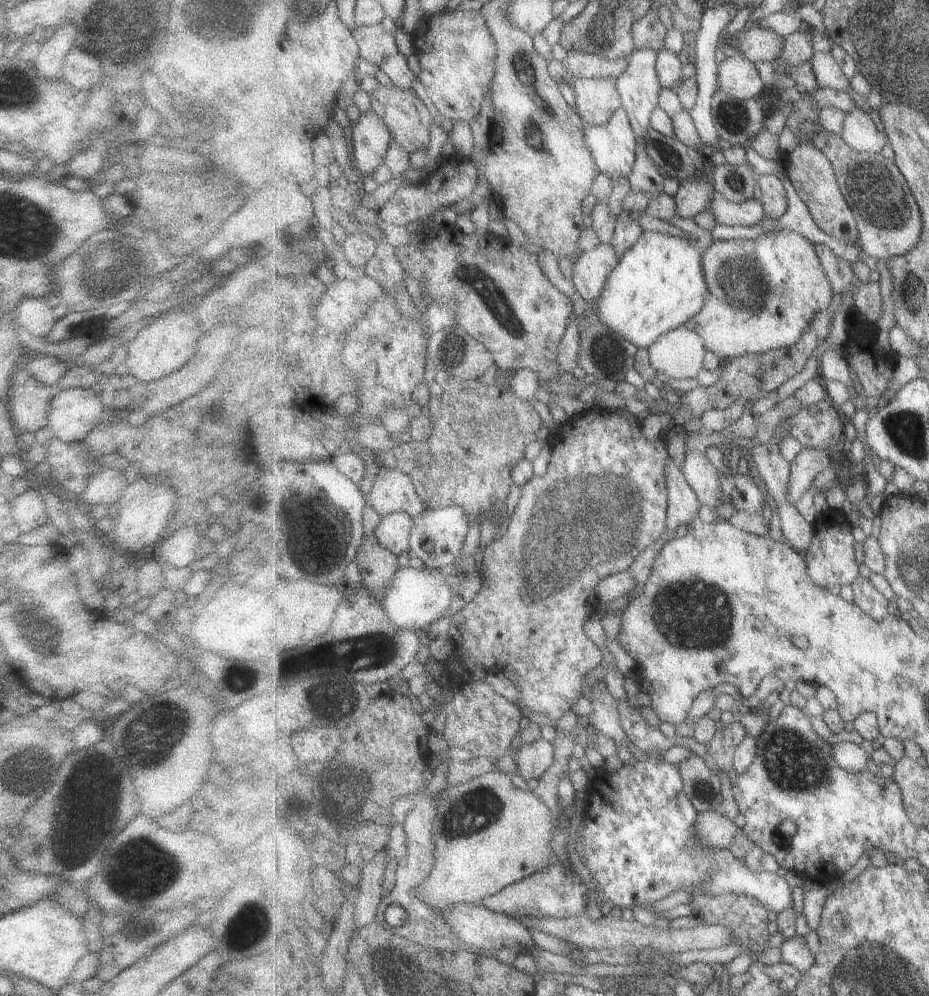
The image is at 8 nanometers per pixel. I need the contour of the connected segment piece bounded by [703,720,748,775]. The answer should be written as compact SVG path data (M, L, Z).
M737 720L716 732L715 738L707 746L708 751L703 757L715 774L721 774L721 770L729 772L734 768L736 749L747 736L748 733L745 732L743 724Z

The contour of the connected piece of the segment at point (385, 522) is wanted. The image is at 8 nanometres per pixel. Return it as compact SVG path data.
M399 511L382 517L375 528L375 535L383 548L400 555L410 550L413 530L414 518L405 511Z

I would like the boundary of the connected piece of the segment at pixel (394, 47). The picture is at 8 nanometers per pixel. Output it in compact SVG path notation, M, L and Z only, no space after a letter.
M381 23L358 26L354 30L354 37L360 48L360 58L378 67L387 57L400 52L396 36L393 32L387 32Z

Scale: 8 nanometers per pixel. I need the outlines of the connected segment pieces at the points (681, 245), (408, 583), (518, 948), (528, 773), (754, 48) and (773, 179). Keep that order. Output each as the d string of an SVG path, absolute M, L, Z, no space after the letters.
M643 232L607 278L601 297L596 300L595 316L608 330L621 334L637 349L649 350L660 337L686 325L706 306L710 291L703 271L704 252L705 246L697 240L680 238L670 233Z
M401 567L395 575L394 582L380 601L393 624L401 629L426 630L435 620L450 616L449 608L451 608L451 602L455 601L453 590L456 588L449 586L445 580L446 575L447 572L442 568Z
M459 903L447 909L444 908L439 913L452 926L454 933L460 936L460 940L464 940L475 951L489 949L497 951L499 948L509 948L517 953L525 953L529 946L535 945L535 940L531 938L529 930L516 917L495 912L483 904Z
M540 739L533 743L521 743L521 747L511 755L523 779L540 780L545 772L553 765L555 755L554 744Z
M752 27L745 30L737 42L737 49L751 62L775 62L781 56L785 38L770 29Z
M758 174L757 186L761 190L760 202L768 218L781 218L789 209L787 190L779 176Z

